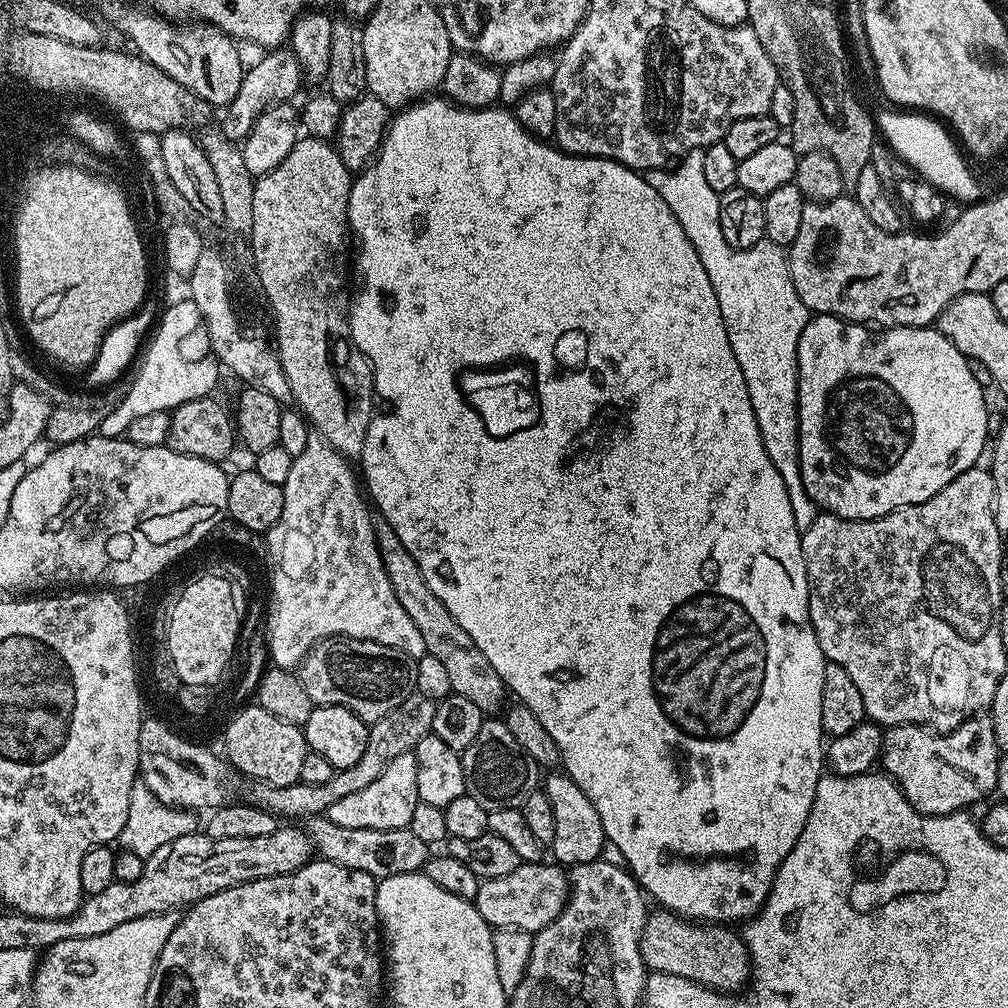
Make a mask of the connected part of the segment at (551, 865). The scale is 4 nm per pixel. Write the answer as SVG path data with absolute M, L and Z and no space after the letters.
M540 860L522 862L504 878L481 881L474 903L488 927L535 934L558 916L568 900L567 871L554 862L544 863Z

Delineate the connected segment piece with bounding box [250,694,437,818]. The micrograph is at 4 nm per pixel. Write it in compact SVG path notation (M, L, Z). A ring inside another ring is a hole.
M419 694L407 696L402 702L402 706L390 710L390 714L378 718L378 722L370 725L366 754L362 754L362 758L358 758L358 762L354 762L354 766L339 769L334 774L334 778L330 778L330 782L326 782L322 786L310 786L299 782L290 786L253 783L251 785L251 803L280 818L283 816L307 818L325 815L328 808L334 806L334 802L347 798L349 794L358 794L358 790L366 790L366 786L370 786L370 782L374 782L374 778L378 778L378 774L382 774L382 770L386 770L386 766L390 766L390 762L394 762L394 758L413 751L417 742L431 733L436 706L437 701L425 696Z

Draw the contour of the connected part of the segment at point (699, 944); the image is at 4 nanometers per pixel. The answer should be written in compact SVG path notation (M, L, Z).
M649 911L642 930L640 953L645 969L690 978L696 984L725 994L739 993L749 983L752 961L739 931L728 926L705 926L685 920L675 912L659 911Z

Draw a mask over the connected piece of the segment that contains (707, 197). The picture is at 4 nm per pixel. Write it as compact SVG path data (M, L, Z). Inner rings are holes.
M703 148L690 150L680 157L675 166L653 168L647 173L646 178L650 186L654 186L658 194L662 194L662 202L670 206L674 218L678 218L678 223L686 233L686 238L690 238L690 246L694 246L694 250L698 250L698 258L702 258L702 266L710 278L710 286L714 286L714 294L718 294L718 310L722 310L722 322L726 326L734 358L738 358L742 378L746 378L747 396L750 398L750 406L754 406L754 418L758 418L762 446L766 446L768 460L774 462L774 470L778 470L778 474L782 474L782 482L786 482L786 494L790 494L794 522L801 530L809 528L818 515L818 509L815 502L806 494L806 486L800 473L798 338L802 338L802 330L810 318L810 313L802 298L798 298L798 290L794 290L794 282L788 269L788 253L766 238L749 248L732 248L726 242L726 238L722 238L722 222L718 222L720 193L710 190L710 185L704 177Z

